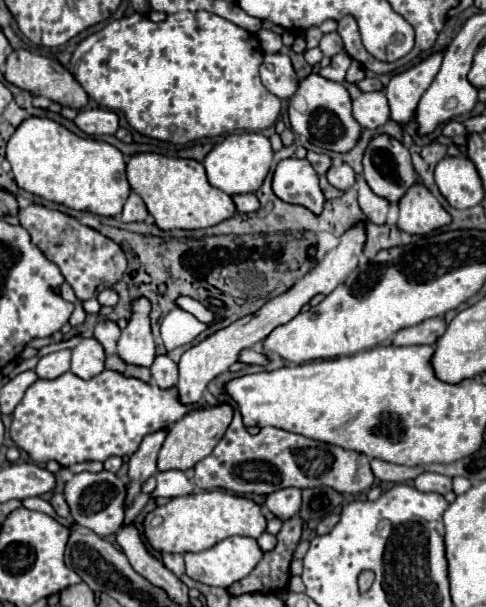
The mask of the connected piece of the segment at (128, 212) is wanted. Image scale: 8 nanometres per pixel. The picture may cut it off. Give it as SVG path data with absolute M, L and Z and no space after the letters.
M132 192L124 204L120 220L122 222L142 222L146 220L146 216L148 216L148 210L146 210L144 200L136 192Z

